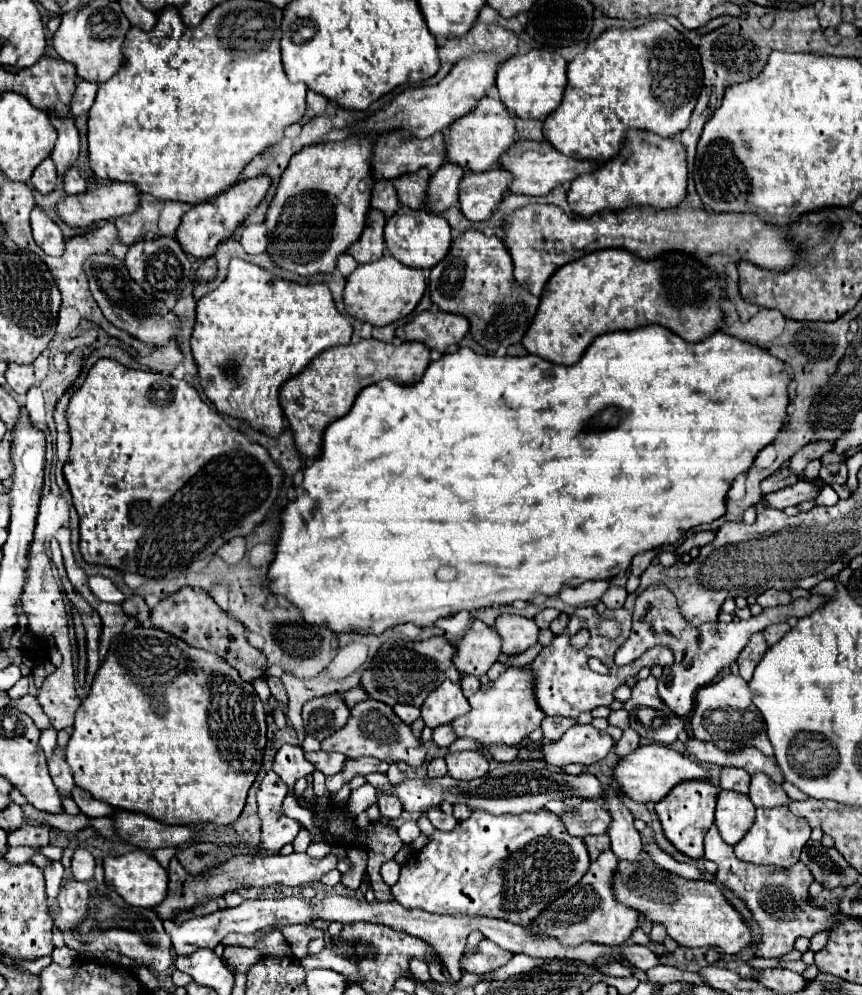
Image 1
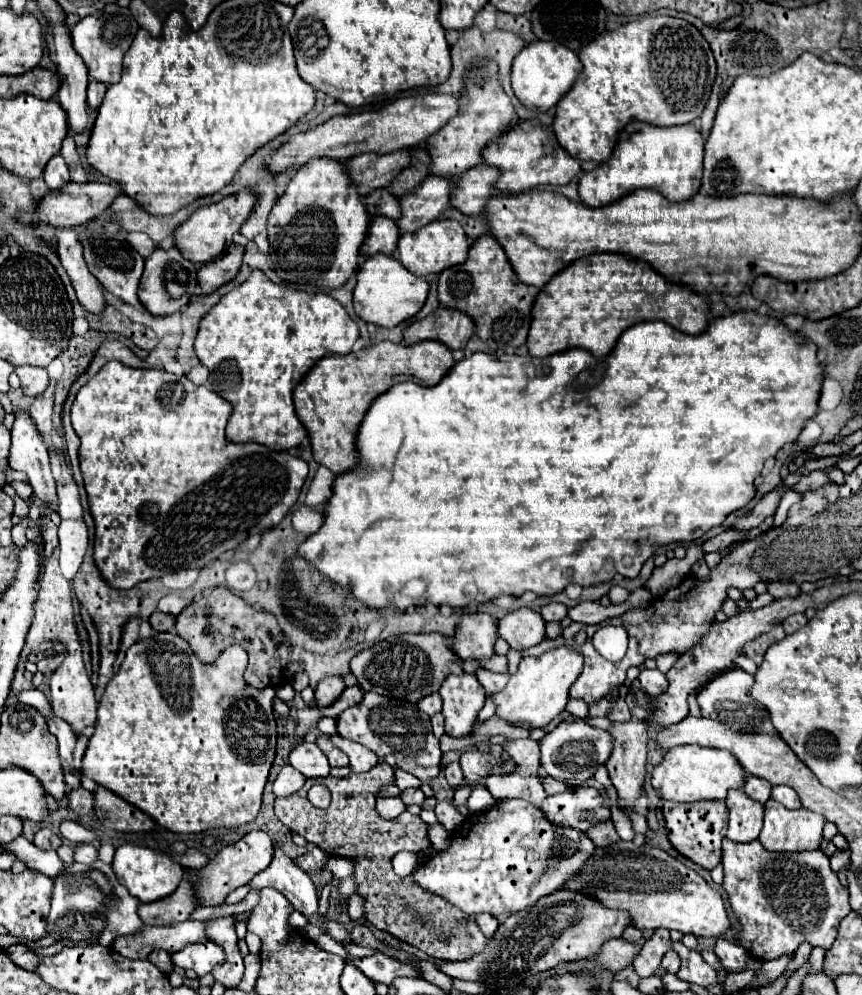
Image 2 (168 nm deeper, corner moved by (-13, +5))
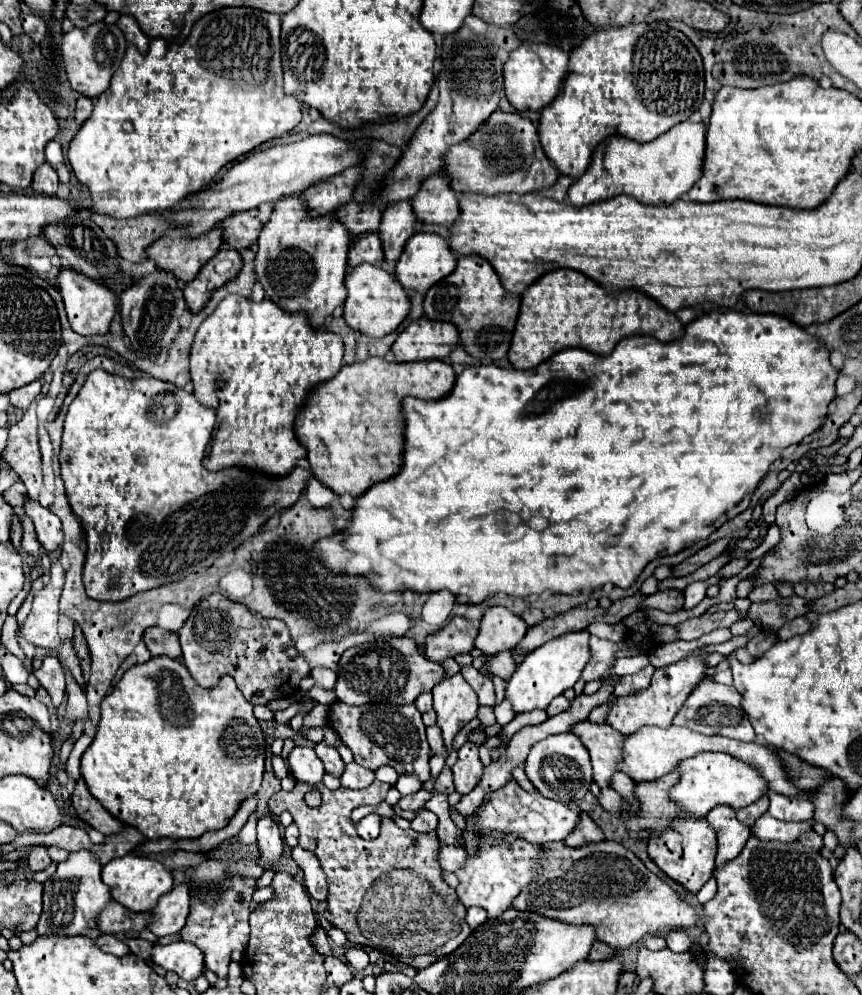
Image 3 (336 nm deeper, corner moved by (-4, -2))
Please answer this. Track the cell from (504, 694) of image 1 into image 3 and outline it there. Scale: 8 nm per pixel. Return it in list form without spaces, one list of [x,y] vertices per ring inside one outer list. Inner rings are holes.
[[[586,630],[570,632],[566,636],[550,640],[548,644],[536,648],[524,658],[524,662],[516,668],[516,672],[508,680],[508,690],[506,690],[506,698],[512,702],[516,714],[530,710],[546,710],[556,696],[560,696],[564,690],[568,690],[578,682],[584,664],[588,664],[590,660],[588,638],[590,634]]]

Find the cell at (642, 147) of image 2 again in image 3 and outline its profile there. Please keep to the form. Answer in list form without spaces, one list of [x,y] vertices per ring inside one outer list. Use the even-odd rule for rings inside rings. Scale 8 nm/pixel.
[[[680,122],[652,142],[638,144],[628,138],[608,136],[592,154],[588,170],[570,186],[568,200],[574,206],[588,206],[620,196],[622,192],[652,206],[668,206],[686,194],[700,178],[706,148],[706,126],[702,122]]]

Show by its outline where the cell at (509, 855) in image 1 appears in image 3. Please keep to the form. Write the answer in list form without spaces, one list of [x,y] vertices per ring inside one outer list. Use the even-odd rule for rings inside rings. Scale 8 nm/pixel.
[[[492,836],[480,838],[480,850],[476,856],[468,856],[464,868],[456,872],[460,886],[456,888],[458,900],[468,906],[480,906],[488,912],[488,918],[500,916],[512,900],[520,894],[520,890],[534,880],[536,868],[540,860],[540,846],[526,844],[524,840],[516,840],[512,844],[504,844]]]

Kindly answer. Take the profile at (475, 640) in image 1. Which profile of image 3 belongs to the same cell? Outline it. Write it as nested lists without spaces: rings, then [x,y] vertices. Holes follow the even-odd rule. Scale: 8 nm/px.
[[[454,616],[442,630],[426,636],[424,656],[428,660],[440,662],[454,658],[456,654],[468,654],[474,648],[474,638],[478,630],[466,618]]]

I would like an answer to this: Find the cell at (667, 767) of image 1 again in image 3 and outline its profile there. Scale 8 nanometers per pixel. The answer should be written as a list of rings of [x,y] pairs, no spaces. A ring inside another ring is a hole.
[[[704,752],[700,756],[694,756],[690,760],[680,762],[680,780],[670,790],[670,798],[680,804],[684,810],[694,814],[696,818],[704,818],[714,806],[730,806],[734,810],[740,810],[748,804],[754,804],[768,792],[768,784],[760,780],[760,776],[750,768],[750,764],[744,764],[742,760],[736,760],[728,754],[714,754]]]

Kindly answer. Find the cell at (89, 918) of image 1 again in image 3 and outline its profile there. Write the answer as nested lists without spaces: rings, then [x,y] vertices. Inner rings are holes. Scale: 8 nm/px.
[[[90,850],[70,852],[70,856],[58,864],[54,876],[44,882],[44,912],[36,926],[38,936],[78,936],[94,928],[100,910],[110,902],[110,888],[100,880],[100,870],[100,860]]]

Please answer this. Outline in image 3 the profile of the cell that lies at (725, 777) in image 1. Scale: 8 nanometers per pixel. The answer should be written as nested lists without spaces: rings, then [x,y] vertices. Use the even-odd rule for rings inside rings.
[[[768,796],[760,798],[758,802],[754,802],[754,804],[746,806],[746,808],[736,810],[736,818],[738,818],[742,824],[748,824],[748,826],[752,828],[752,824],[754,824],[764,812],[768,812]]]

